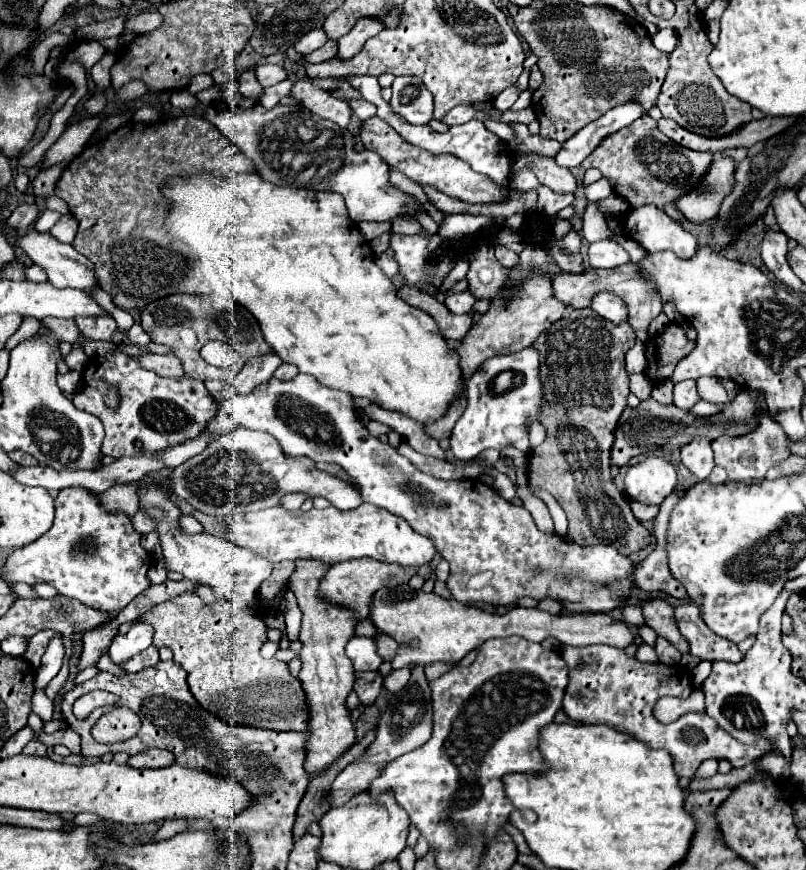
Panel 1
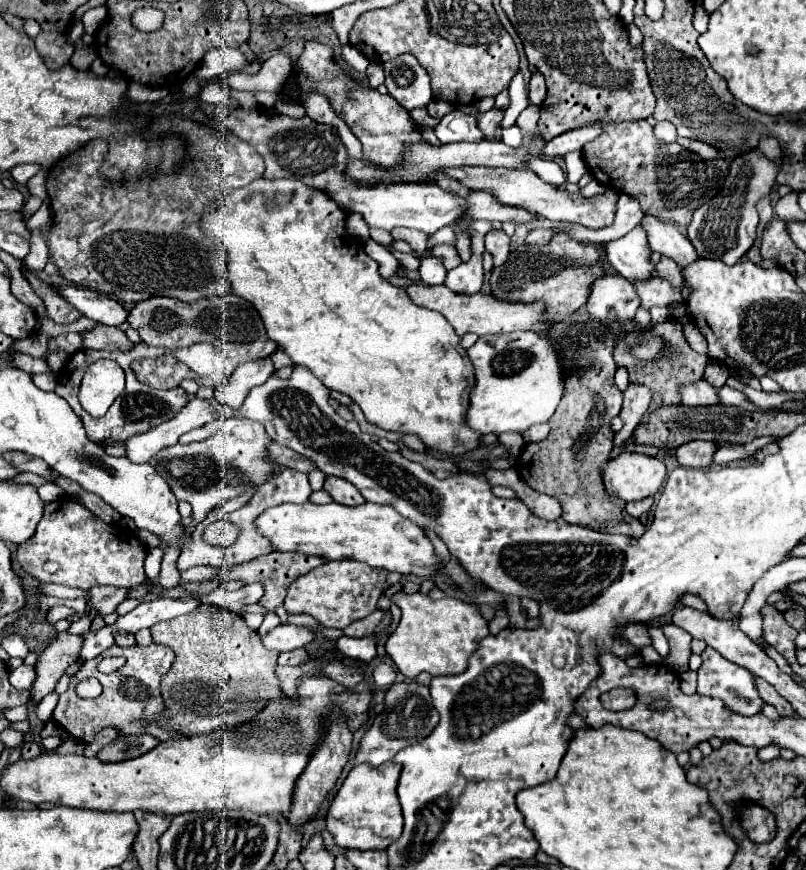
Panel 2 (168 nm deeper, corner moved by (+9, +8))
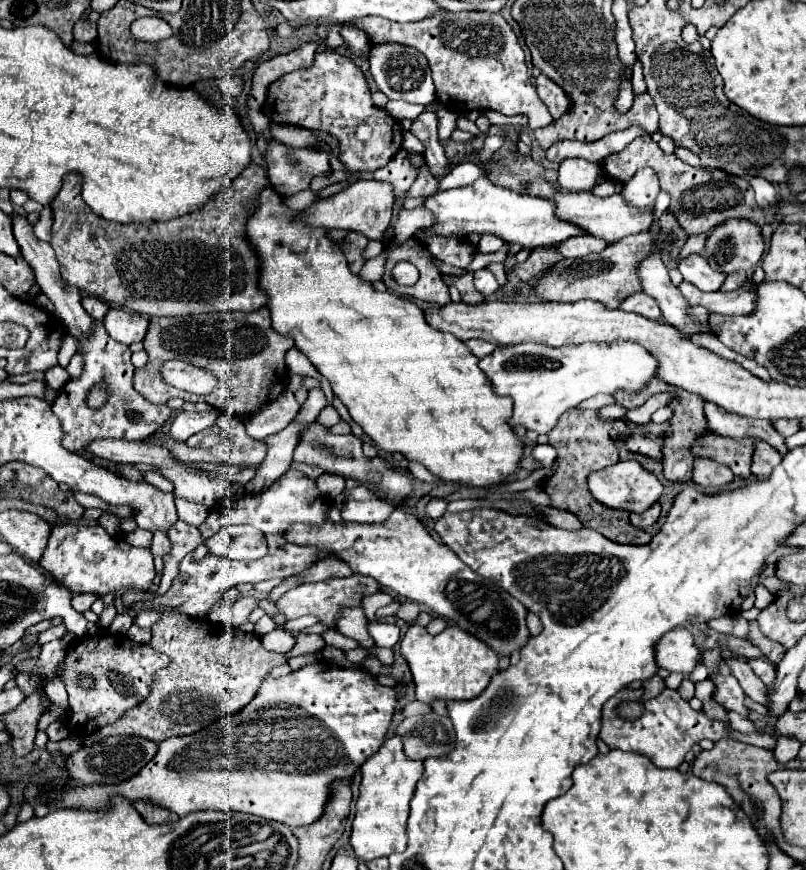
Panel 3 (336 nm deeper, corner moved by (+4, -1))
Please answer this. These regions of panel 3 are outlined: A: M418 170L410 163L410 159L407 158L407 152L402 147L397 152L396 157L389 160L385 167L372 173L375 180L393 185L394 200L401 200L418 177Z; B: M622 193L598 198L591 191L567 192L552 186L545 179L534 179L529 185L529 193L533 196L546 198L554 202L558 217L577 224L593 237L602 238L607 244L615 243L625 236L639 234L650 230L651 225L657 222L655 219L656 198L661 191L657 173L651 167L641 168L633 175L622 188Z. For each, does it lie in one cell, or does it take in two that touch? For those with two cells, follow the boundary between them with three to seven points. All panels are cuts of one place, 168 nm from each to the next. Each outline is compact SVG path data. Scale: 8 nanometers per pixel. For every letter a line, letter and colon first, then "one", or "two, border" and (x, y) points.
A: one
B: two, border (622, 193), (624, 198), (635, 206), (653, 205)

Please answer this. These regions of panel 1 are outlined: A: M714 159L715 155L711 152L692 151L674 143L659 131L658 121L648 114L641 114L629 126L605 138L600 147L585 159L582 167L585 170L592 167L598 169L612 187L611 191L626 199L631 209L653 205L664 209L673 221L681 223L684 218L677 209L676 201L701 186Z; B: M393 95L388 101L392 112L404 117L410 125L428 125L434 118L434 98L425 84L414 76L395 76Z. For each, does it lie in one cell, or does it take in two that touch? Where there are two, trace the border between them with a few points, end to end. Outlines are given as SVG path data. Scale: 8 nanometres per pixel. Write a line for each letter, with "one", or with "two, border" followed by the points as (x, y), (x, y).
A: one
B: one

